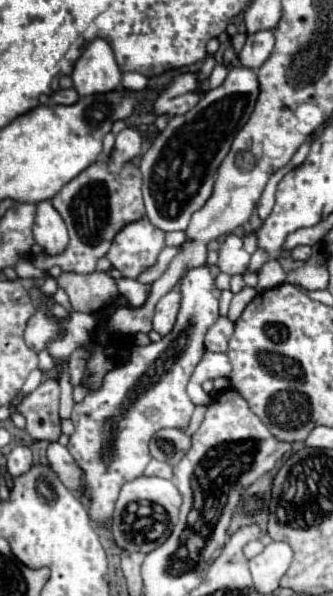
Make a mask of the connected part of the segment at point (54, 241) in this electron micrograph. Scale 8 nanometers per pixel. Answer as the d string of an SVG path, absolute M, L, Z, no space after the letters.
M48 200L36 204L34 240L46 250L46 254L60 254L68 246L68 230L62 216Z

